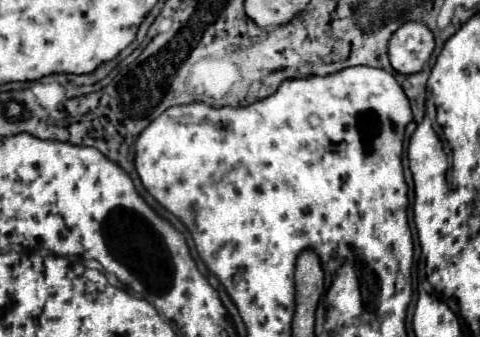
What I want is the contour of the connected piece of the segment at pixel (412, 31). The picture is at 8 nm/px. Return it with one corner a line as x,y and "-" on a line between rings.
406,22
388,44
390,64
396,72
414,74
420,72
426,60
432,56
434,50
434,36
430,28
422,22

